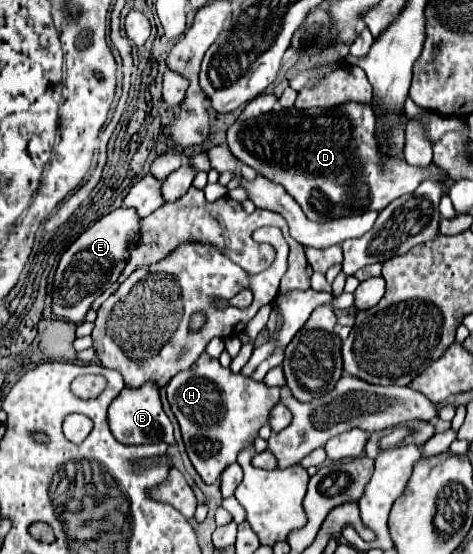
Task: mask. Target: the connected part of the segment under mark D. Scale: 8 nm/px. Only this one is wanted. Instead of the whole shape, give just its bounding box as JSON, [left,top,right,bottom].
[227,103,455,221]

